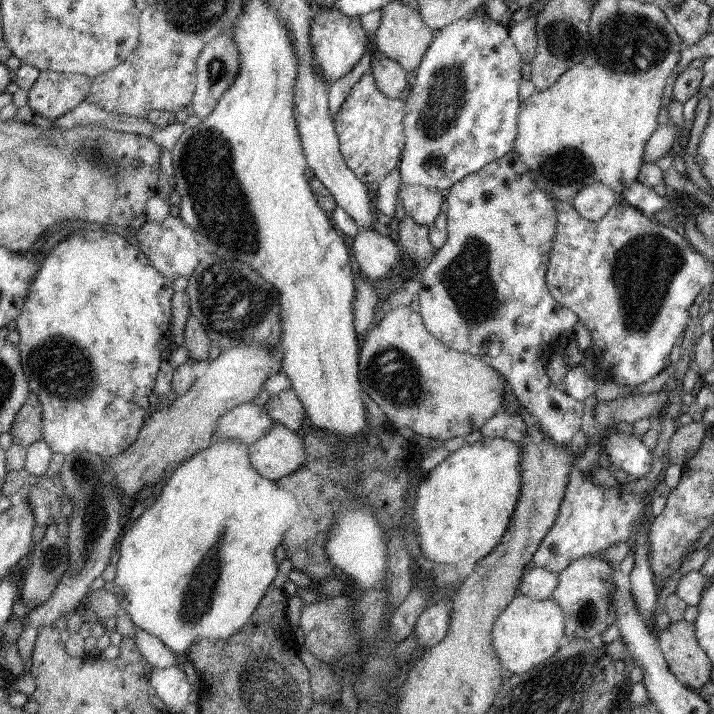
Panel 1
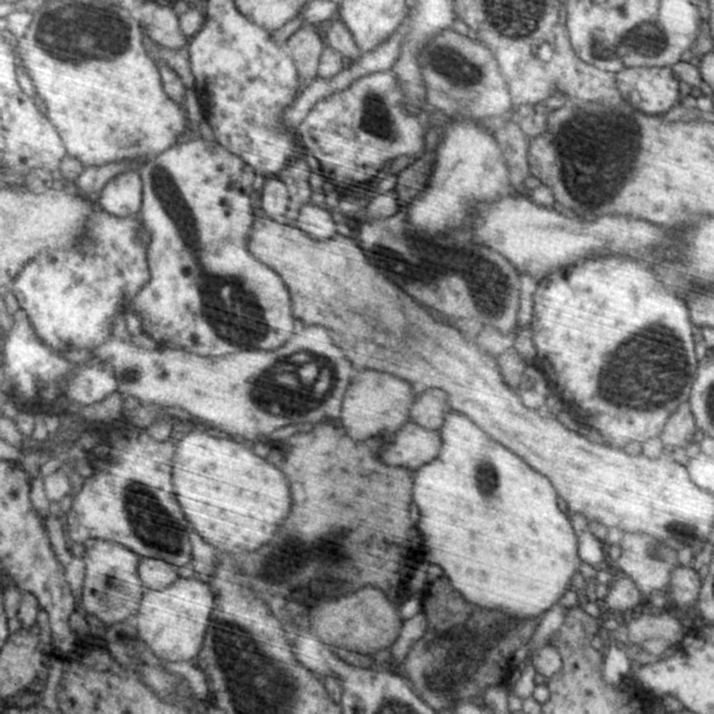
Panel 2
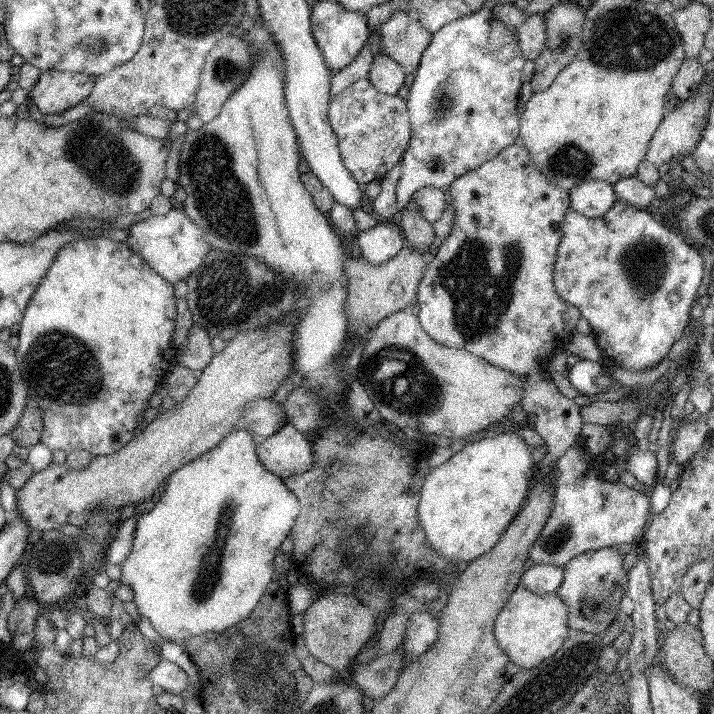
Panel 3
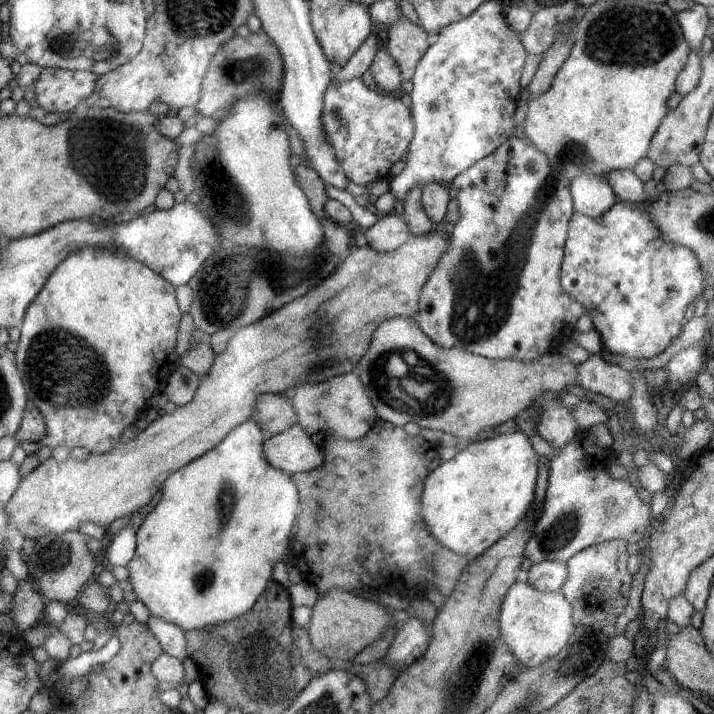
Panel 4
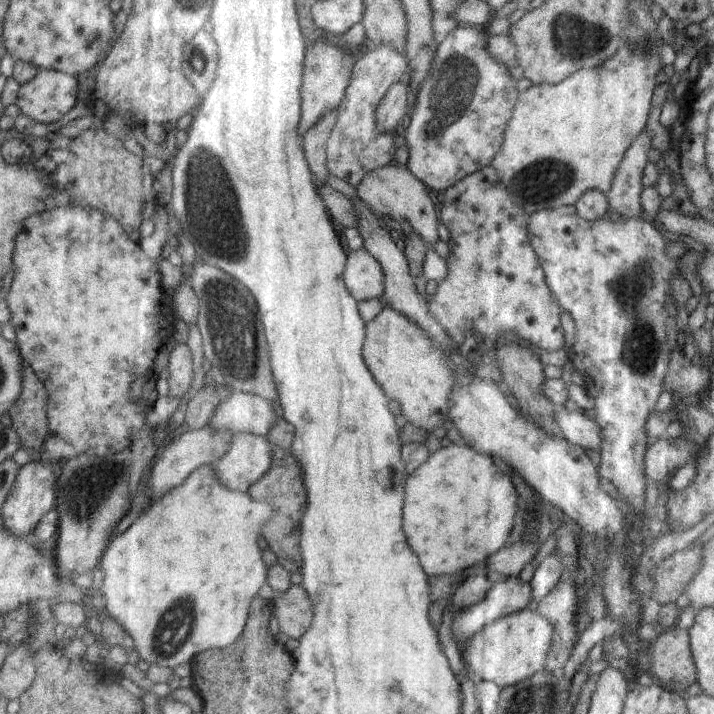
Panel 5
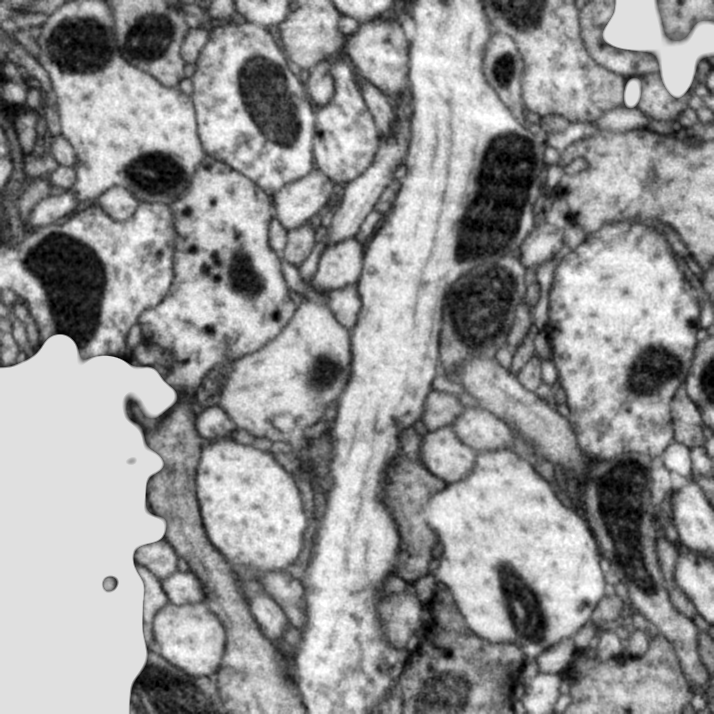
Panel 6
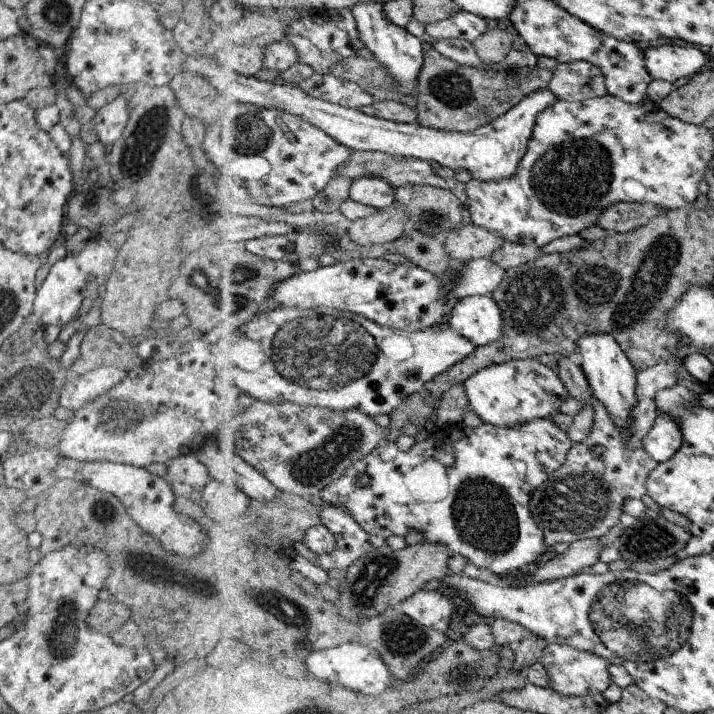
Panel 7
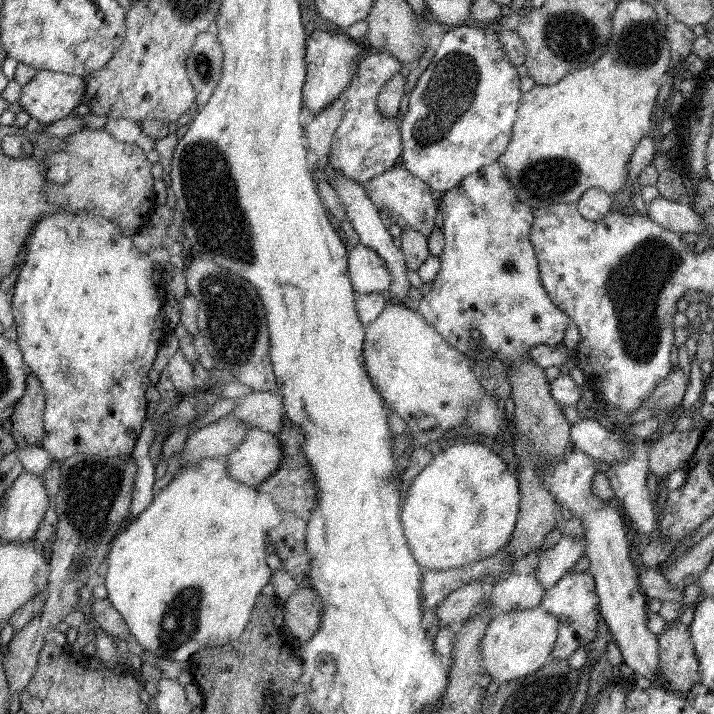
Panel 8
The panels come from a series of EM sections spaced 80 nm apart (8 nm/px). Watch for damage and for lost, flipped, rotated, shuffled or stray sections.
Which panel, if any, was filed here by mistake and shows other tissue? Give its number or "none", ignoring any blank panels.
7

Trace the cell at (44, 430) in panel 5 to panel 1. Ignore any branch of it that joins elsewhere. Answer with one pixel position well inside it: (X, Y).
(28, 430)

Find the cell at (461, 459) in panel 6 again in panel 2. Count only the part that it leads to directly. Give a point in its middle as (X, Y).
(412, 447)

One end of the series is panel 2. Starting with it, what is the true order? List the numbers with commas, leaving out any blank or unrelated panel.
2, 4, 3, 1, 6, 8, 5

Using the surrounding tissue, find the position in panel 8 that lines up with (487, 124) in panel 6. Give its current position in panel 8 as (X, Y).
(226, 124)

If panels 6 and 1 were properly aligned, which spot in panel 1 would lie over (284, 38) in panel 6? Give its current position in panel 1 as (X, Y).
(429, 38)

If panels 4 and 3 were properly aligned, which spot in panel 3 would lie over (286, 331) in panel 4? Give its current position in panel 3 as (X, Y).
(286, 331)

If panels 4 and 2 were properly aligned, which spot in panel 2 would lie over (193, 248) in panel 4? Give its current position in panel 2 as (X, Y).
(520, 248)

